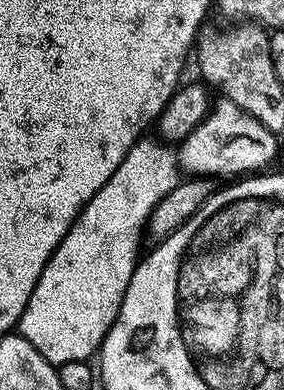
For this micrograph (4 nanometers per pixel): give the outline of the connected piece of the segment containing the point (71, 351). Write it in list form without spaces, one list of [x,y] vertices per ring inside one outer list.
[[[139,138],[124,154],[124,162],[116,166],[116,174],[100,186],[100,190],[84,206],[84,210],[76,218],[76,222],[64,234],[60,246],[48,258],[44,270],[40,274],[40,282],[32,290],[32,298],[28,298],[28,306],[24,306],[24,314],[18,319],[17,331],[48,363],[55,366],[64,362],[90,360],[101,349],[108,330],[116,322],[120,306],[124,302],[124,294],[128,290],[128,282],[138,266],[140,251],[138,243],[144,240],[146,220],[152,214],[156,202],[168,194],[180,182],[180,165],[177,151],[161,139],[146,140]]]

